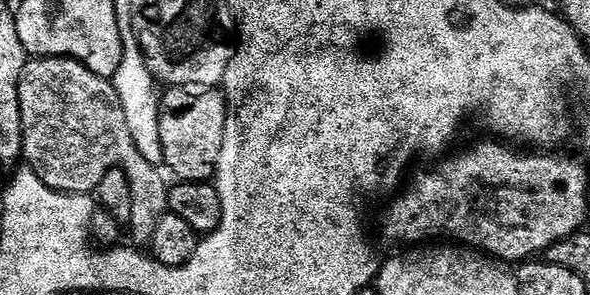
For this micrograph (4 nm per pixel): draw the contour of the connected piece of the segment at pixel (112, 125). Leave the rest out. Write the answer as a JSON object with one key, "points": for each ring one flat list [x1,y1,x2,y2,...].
{"points":[[37,56,28,59,20,73,19,108,24,128,22,157,28,169,33,170,43,184,61,194,88,195,96,191,107,172,122,170,131,184,131,220,128,225,133,229,133,238,137,242,152,243,157,223,168,213,169,184,163,178,164,173,150,163,146,151,137,146,127,123,126,109,112,81,91,72,73,58]]}

